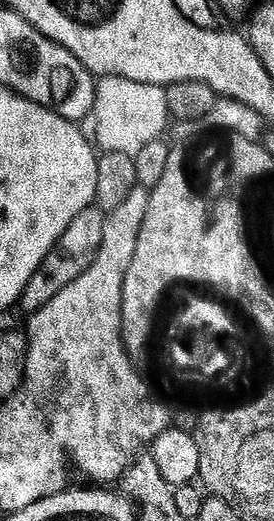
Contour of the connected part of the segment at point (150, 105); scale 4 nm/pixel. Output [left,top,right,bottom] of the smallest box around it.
[91,77,171,158]

